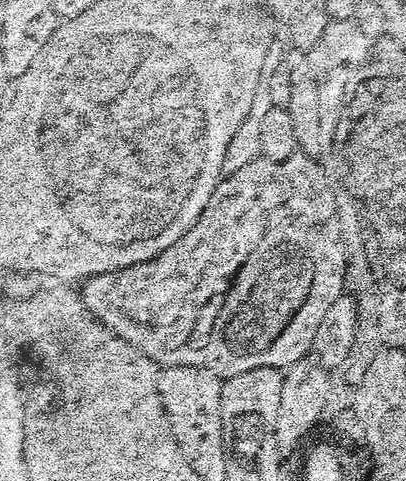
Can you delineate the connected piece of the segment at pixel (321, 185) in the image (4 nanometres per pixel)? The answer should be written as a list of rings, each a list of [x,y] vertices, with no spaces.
[[[297,153],[284,161],[259,157],[244,165],[244,169],[231,170],[216,185],[212,197],[208,197],[208,205],[204,205],[204,213],[196,221],[196,225],[192,225],[192,229],[188,229],[188,233],[184,233],[180,241],[148,261],[128,265],[119,271],[93,275],[91,279],[85,280],[81,284],[80,294],[88,313],[92,313],[92,317],[96,317],[96,321],[103,323],[109,331],[116,333],[120,341],[128,341],[132,349],[140,349],[144,357],[148,357],[162,369],[192,365],[196,369],[208,369],[221,375],[223,380],[228,380],[233,375],[248,373],[248,369],[289,369],[294,364],[303,362],[311,354],[320,321],[324,321],[336,297],[344,294],[346,285],[346,234],[342,231],[335,188],[330,188],[330,179],[318,161],[317,158]]]

